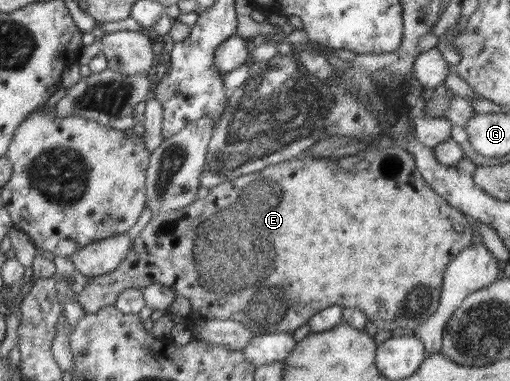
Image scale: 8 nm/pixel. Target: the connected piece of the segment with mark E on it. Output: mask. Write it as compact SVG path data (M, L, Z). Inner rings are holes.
M388 146L369 152L361 151L354 156L329 156L327 158L300 156L296 159L285 160L280 164L263 168L261 172L223 182L209 190L206 198L197 199L193 204L181 210L174 210L167 214L155 214L152 217L147 227L139 233L139 237L133 240L130 251L117 265L117 268L110 273L91 277L83 291L75 295L75 300L83 306L86 313L95 314L103 307L114 305L117 297L127 288L143 289L149 284L157 283L171 288L176 295L189 300L194 316L202 319L231 319L246 326L254 336L269 333L293 334L297 328L307 324L309 318L316 312L333 306L362 310L368 320L373 322L379 330L393 331L396 328L403 328L411 332L436 311L442 292L443 273L449 261L477 240L472 221L437 195L423 181L422 175L416 170L413 155L399 146Z

